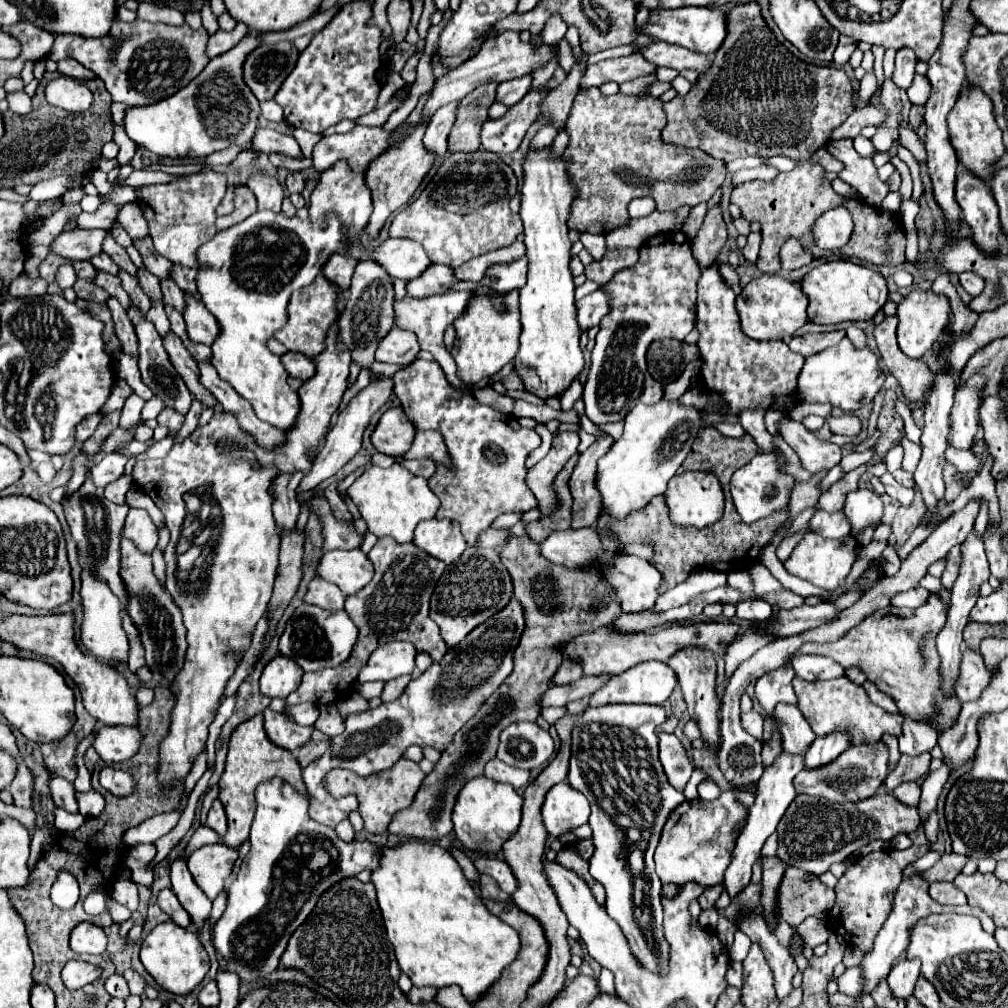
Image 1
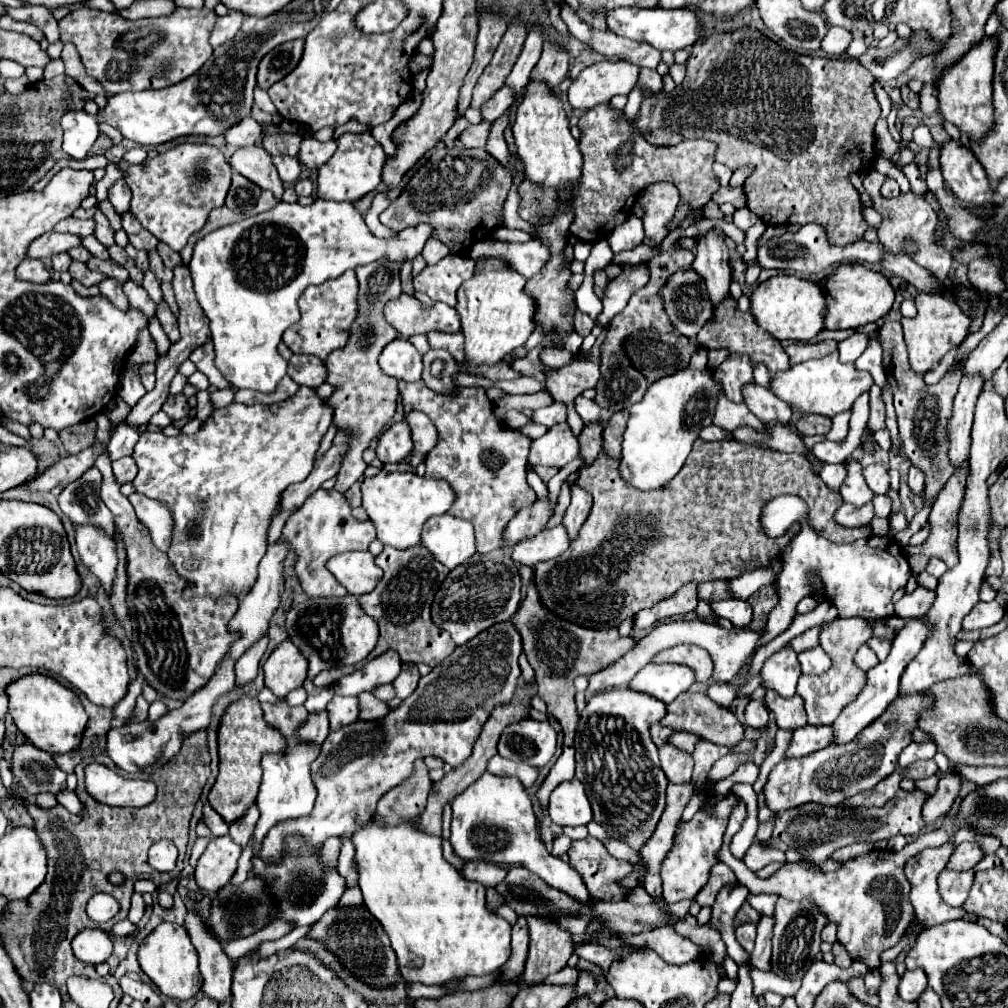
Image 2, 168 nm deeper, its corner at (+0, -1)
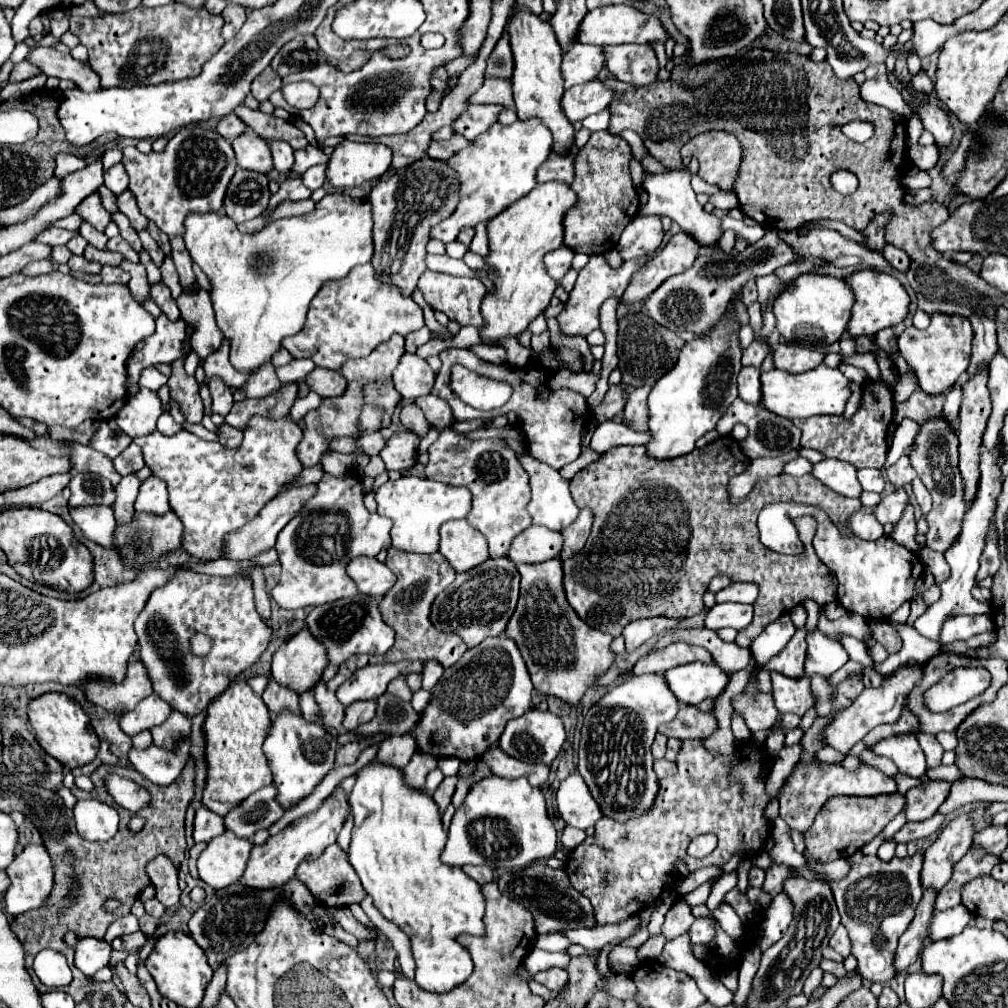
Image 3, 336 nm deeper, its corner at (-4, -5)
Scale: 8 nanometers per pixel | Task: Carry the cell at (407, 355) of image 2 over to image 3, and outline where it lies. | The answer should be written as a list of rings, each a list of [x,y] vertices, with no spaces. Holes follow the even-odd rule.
[[[404,354],[392,374],[394,388],[402,394],[402,398],[418,398],[424,394],[430,394],[434,372],[428,366],[428,362],[416,354]]]

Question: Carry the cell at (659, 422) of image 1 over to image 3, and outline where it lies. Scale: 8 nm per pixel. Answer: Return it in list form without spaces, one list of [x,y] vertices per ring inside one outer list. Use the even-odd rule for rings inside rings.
[[[720,320],[714,328],[706,332],[708,338],[696,338],[680,350],[680,358],[676,366],[660,378],[660,382],[654,384],[650,396],[648,396],[648,434],[652,436],[646,446],[646,454],[654,460],[674,460],[678,456],[690,454],[696,446],[696,440],[704,436],[706,432],[716,428],[716,422],[724,414],[724,410],[734,402],[738,396],[736,376],[740,372],[740,346],[738,346],[738,324],[736,322],[724,322]]]

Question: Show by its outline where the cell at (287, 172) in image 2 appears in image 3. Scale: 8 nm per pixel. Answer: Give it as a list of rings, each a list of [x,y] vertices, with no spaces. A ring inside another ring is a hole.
[[[270,142],[272,158],[274,158],[274,168],[280,174],[290,174],[294,166],[294,150],[286,142]]]

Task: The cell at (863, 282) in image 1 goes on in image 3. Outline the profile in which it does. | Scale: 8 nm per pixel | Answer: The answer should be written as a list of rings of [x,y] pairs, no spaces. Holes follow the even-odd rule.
[[[858,270],[852,276],[848,276],[846,282],[850,284],[852,294],[854,294],[852,316],[850,316],[848,328],[846,328],[852,336],[876,334],[878,330],[892,328],[906,318],[908,306],[910,306],[910,296],[894,276],[890,276],[886,272],[878,272],[878,270]]]

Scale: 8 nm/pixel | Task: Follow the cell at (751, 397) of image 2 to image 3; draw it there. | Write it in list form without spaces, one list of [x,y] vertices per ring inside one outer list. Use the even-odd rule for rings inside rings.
[[[742,368],[738,374],[738,396],[744,402],[750,402],[758,406],[762,402],[762,390],[760,390],[760,370],[758,368]]]

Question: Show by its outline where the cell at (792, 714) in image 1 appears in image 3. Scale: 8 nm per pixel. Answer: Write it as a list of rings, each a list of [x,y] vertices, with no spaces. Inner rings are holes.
[[[772,672],[772,688],[774,688],[772,696],[780,714],[792,712],[792,714],[804,716],[804,712],[814,706],[808,676],[800,680],[792,680],[792,678],[784,678],[782,674]]]

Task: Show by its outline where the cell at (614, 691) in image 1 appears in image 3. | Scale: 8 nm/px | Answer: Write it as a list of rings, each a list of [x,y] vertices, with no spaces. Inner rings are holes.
[[[694,662],[666,670],[664,680],[680,704],[700,704],[704,698],[716,698],[726,688],[728,674],[716,664]]]

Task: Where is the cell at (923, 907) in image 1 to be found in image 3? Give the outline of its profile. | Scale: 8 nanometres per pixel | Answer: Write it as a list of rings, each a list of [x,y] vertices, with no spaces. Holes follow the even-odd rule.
[[[960,814],[944,826],[936,842],[926,850],[920,872],[924,890],[940,892],[944,888],[944,884],[950,880],[952,866],[970,850],[972,834],[970,814]]]

